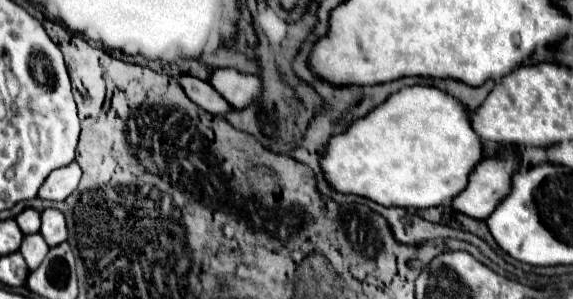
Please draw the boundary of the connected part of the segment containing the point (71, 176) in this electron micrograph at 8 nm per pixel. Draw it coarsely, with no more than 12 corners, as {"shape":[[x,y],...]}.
{"shape":[[77,162],[53,170],[39,198],[65,200],[81,180]]}

